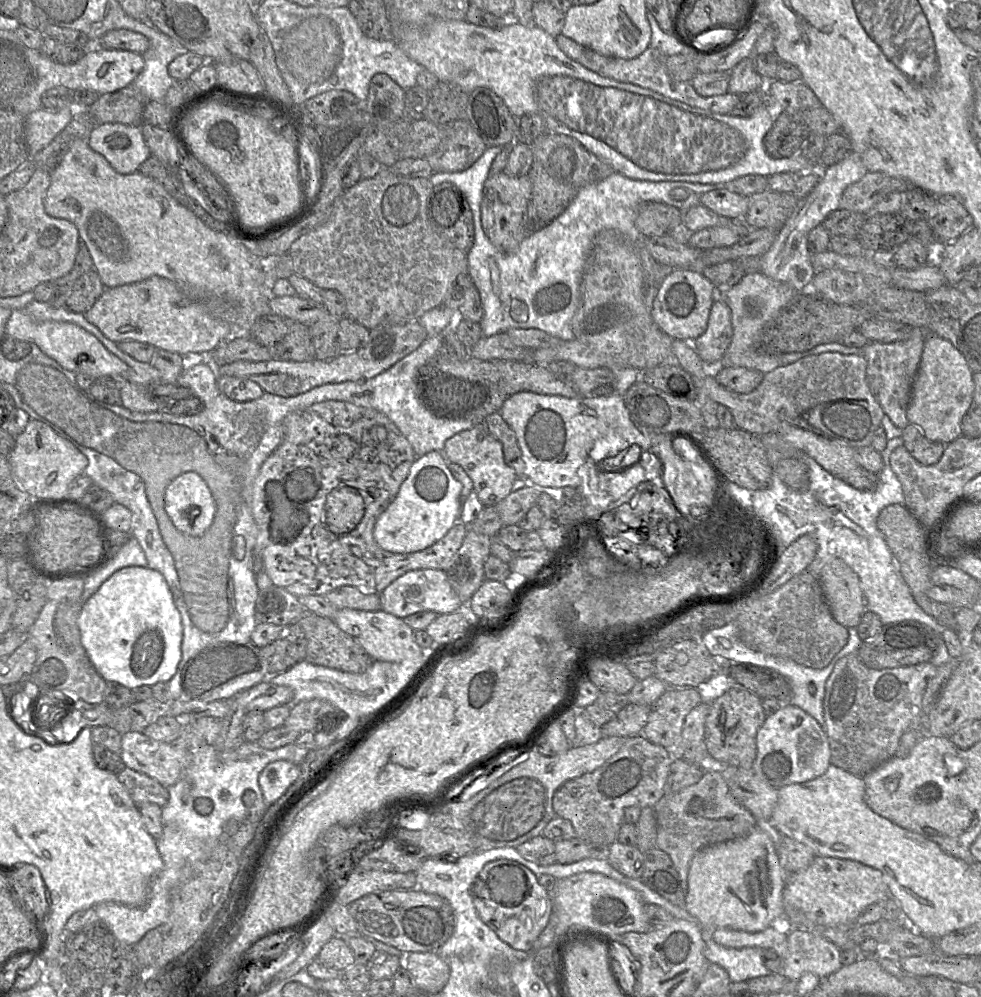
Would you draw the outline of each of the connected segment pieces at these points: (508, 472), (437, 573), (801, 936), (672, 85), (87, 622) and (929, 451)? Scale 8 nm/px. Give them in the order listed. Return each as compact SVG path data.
M478 423L472 429L464 430L449 438L442 453L447 461L464 469L471 478L473 490L484 507L497 505L513 491L517 475L505 463L501 442L490 434L484 423Z
M436 569L412 570L398 577L381 592L381 603L384 611L402 619L422 611L449 614L465 606L451 587L446 572Z
M807 930L788 933L782 975L797 981L805 974L825 978L839 970L841 950L829 940Z
M562 34L555 39L558 47L567 57L600 76L652 90L691 107L696 107L716 114L727 115L734 109L740 99L739 95L730 92L718 96L703 97L695 91L691 82L673 81L666 70L666 59L669 56L665 56L659 50L651 48L650 46L640 56L634 59L615 59L585 48Z
M128 566L113 573L83 603L78 627L81 643L105 681L133 689L168 682L181 659L183 627L164 576L149 567Z
M908 424L903 430L903 446L922 465L936 464L943 455L947 444L929 441L914 424Z

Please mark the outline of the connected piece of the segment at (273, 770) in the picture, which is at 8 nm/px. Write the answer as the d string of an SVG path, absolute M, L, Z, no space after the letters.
M277 760L267 764L258 777L266 805L276 802L296 781L299 774L299 765L287 760Z

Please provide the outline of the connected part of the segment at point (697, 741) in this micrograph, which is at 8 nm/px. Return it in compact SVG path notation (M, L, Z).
M703 701L687 715L680 739L671 749L674 758L683 758L684 753L691 747L704 744L705 723L712 702Z

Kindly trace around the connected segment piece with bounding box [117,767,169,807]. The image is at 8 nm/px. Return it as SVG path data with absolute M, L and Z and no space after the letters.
M125 767L117 778L136 805L150 802L163 807L168 802L168 789L146 774Z

